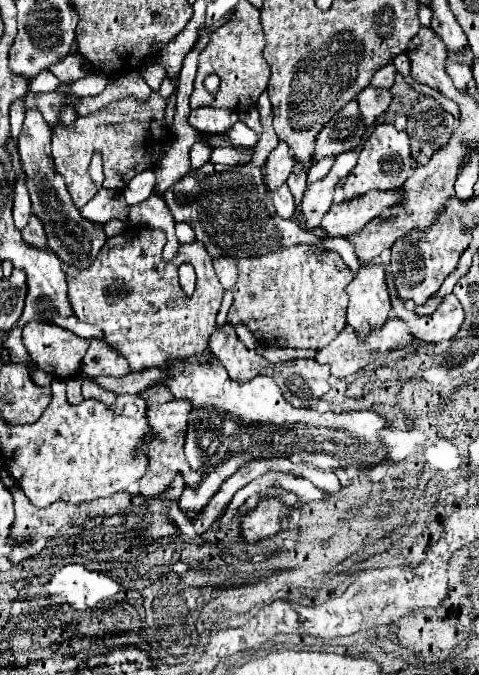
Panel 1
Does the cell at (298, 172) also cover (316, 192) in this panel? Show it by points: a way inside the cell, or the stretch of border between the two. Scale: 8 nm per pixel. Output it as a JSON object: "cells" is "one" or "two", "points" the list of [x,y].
{"cells":"two","points":[[296,211],[301,211],[301,199],[303,199],[303,193],[307,188],[307,183]]}

